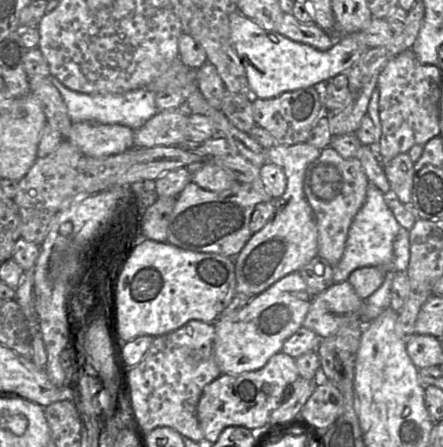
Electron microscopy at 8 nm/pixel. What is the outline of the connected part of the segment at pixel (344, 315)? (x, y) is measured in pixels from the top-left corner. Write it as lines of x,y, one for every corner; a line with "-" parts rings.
348,280
333,283
322,293
314,296
302,326
312,330
321,339
332,336
343,324
360,316
364,301
358,297

